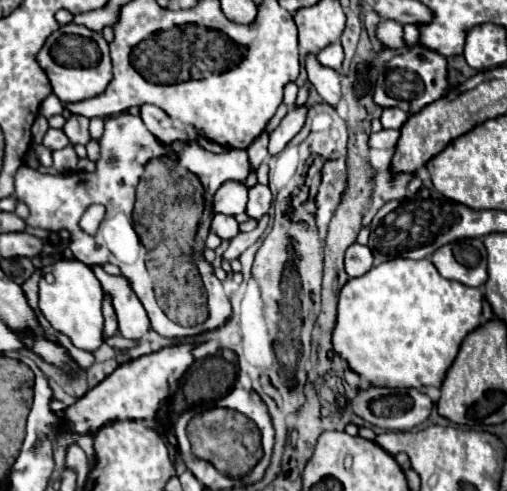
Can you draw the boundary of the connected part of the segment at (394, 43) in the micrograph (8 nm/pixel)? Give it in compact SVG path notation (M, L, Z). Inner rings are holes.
M381 20L375 36L385 48L403 48L403 26L395 20Z

